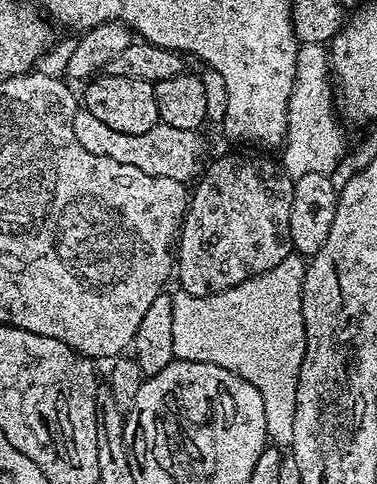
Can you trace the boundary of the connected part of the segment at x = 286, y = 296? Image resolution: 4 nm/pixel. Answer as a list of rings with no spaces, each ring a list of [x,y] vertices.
[[[292,253],[273,269],[246,279],[241,285],[219,291],[215,295],[191,295],[182,289],[174,292],[173,353],[175,359],[212,363],[237,373],[261,393],[265,405],[267,438],[275,445],[293,441],[293,421],[297,413],[297,385],[305,357],[305,321],[303,320],[303,278],[307,272],[304,256]]]

